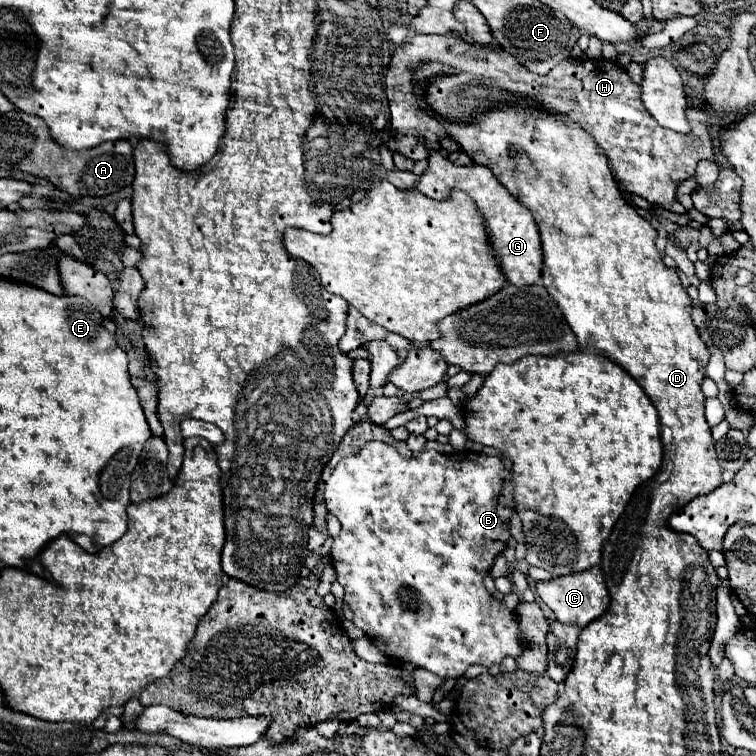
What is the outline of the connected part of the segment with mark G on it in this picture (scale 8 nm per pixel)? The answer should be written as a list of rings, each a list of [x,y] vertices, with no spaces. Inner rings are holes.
[[[433,152],[429,156],[429,168],[423,176],[419,176],[417,190],[433,200],[447,200],[451,190],[463,190],[469,194],[475,204],[479,206],[483,218],[487,220],[487,228],[491,232],[491,244],[497,254],[497,260],[501,264],[503,274],[507,274],[507,280],[513,286],[531,286],[541,282],[541,268],[543,268],[543,250],[541,250],[541,236],[539,228],[531,216],[531,212],[509,194],[505,186],[497,178],[493,178],[493,172],[489,172],[485,166],[455,166],[439,152]]]

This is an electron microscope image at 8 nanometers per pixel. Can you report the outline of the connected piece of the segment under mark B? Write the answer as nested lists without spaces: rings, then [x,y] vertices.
[[[369,442],[365,448],[361,448],[359,454],[343,458],[337,464],[331,478],[325,482],[325,506],[341,522],[341,532],[337,538],[333,538],[331,562],[337,572],[337,582],[345,588],[345,604],[353,612],[353,624],[361,628],[385,656],[399,658],[403,662],[413,662],[415,666],[427,668],[429,672],[441,678],[459,678],[465,674],[465,670],[471,664],[491,666],[495,662],[501,662],[505,656],[517,658],[521,654],[521,640],[519,640],[519,628],[517,628],[515,616],[501,602],[489,600],[489,592],[483,586],[485,572],[491,570],[495,558],[503,552],[503,548],[507,546],[507,540],[511,538],[509,522],[515,510],[513,470],[505,468],[501,458],[489,456],[483,452],[471,452],[471,450],[461,450],[461,452],[451,452],[451,454],[423,450],[417,456],[401,458],[393,446],[383,444],[383,442]]]

